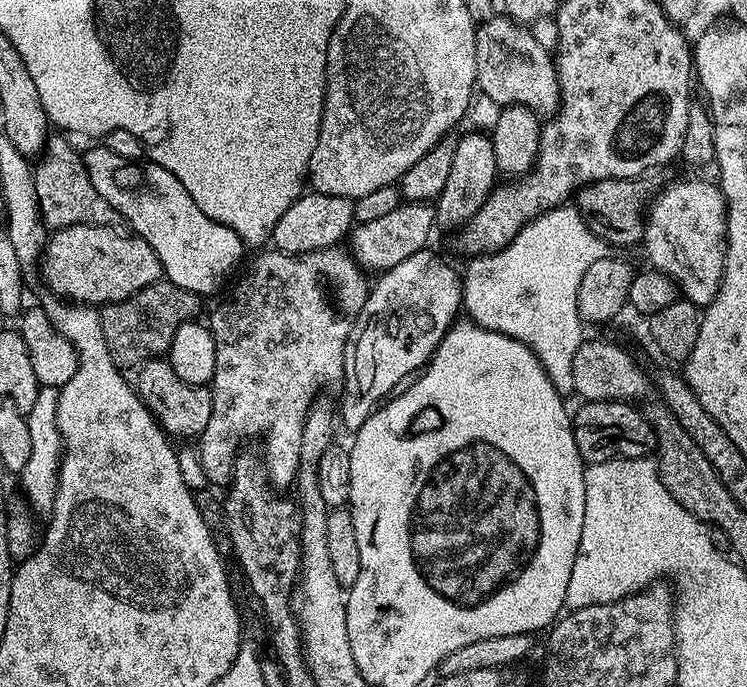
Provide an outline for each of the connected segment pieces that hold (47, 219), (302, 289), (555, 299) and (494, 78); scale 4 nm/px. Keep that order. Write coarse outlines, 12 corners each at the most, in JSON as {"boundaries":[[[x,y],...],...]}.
{"boundaries":[[[53,135],[34,164],[49,230],[119,229],[83,155]],[[343,247],[264,252],[212,312],[202,470],[247,436],[277,490],[339,385],[370,280]],[[576,207],[469,259],[463,311],[565,398],[582,274],[609,245]],[[503,14],[476,29],[476,83],[541,118],[560,106],[553,53]]]}

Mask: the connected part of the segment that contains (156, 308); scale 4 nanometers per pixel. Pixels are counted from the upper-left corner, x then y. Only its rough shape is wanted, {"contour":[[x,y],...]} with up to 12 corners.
{"contour":[[157,282],[99,314],[110,358],[163,357],[201,297]]}

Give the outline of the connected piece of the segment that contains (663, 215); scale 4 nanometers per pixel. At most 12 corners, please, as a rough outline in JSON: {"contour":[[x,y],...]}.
{"contour":[[684,180],[644,222],[647,263],[683,299],[711,304],[724,277],[719,183]]}

